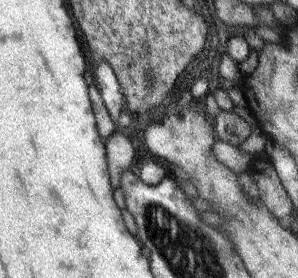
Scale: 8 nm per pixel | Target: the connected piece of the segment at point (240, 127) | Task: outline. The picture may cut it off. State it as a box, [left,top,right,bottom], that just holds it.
[211,110,252,147]

